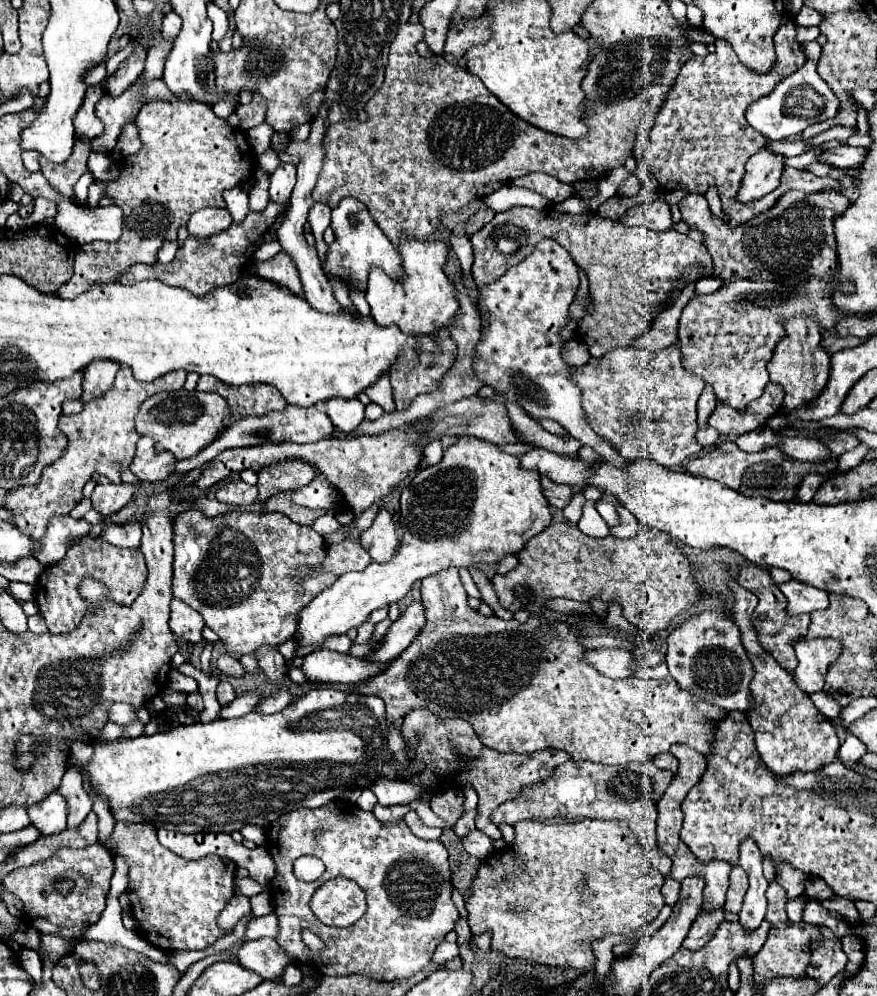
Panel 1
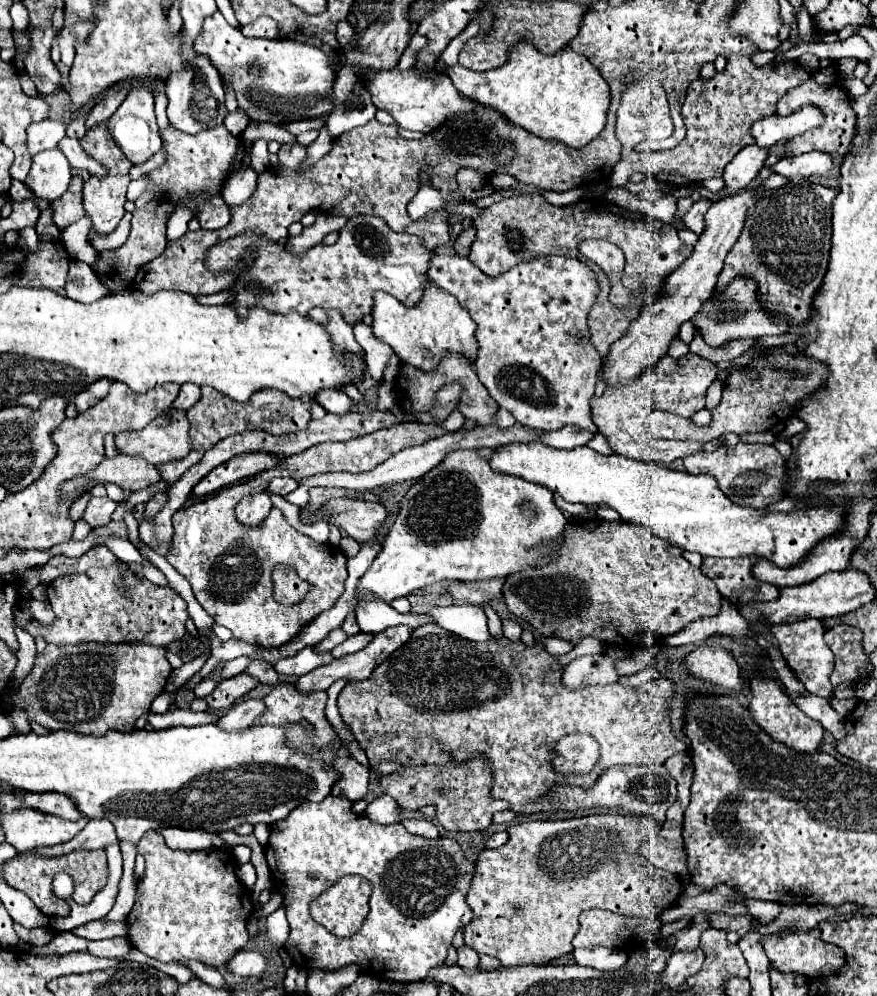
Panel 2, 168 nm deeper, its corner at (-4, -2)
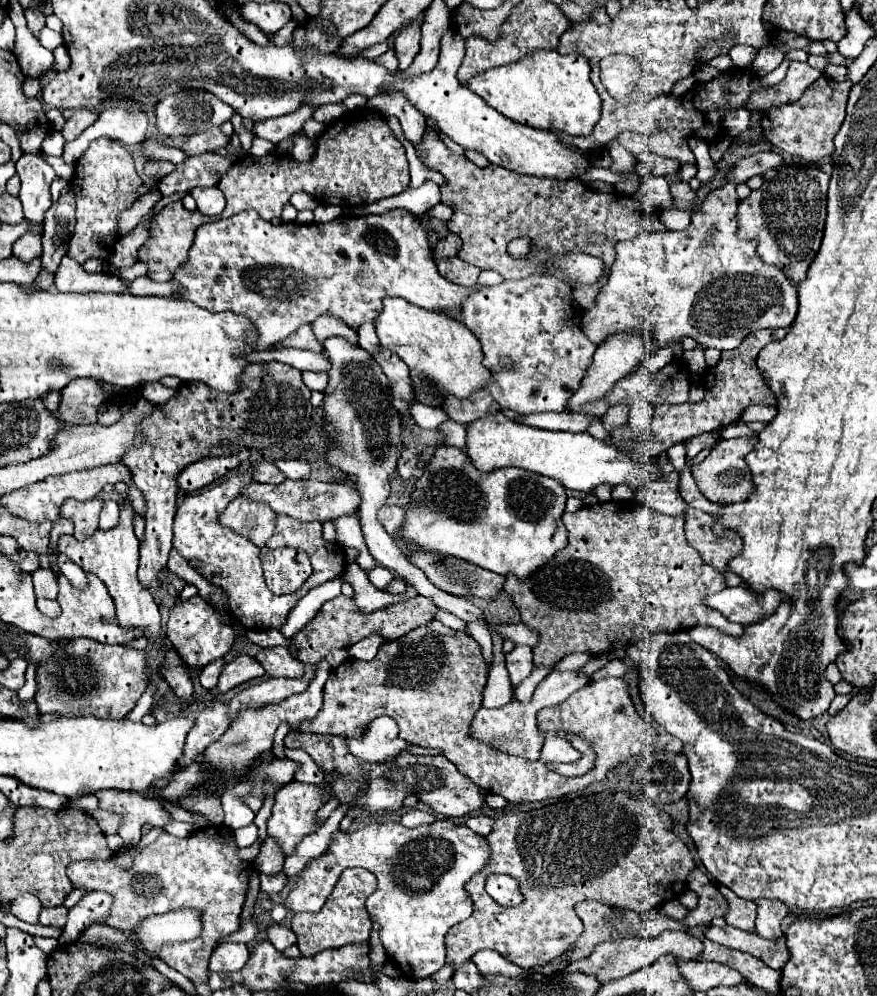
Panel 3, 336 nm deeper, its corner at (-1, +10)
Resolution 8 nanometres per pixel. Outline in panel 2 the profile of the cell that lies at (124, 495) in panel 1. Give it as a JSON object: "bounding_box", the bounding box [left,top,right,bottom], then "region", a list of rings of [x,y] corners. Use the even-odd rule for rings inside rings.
{"bounding_box":[83,497,119,527],"region":[[[93,497],[87,505],[87,511],[83,515],[83,519],[87,523],[91,523],[91,527],[101,527],[107,525],[111,521],[111,513],[119,507],[117,501],[109,499],[109,497]]]}

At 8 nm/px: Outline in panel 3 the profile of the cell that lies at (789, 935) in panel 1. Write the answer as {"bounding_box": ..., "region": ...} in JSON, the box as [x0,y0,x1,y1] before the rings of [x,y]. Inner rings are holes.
{"bounding_box":[718,885,756,933],"region":[[[718,885],[718,889],[720,889],[720,893],[724,895],[724,899],[728,903],[728,911],[724,913],[724,921],[732,927],[751,933],[756,932],[756,905],[754,905],[754,901],[740,899],[734,891],[730,891],[724,885]]]}

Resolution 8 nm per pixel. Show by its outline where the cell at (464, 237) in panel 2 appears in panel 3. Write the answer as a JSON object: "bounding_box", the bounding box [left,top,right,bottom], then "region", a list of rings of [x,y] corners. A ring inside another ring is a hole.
{"bounding_box":[434,233,460,261],"region":[[[450,233],[446,239],[438,241],[438,245],[434,247],[434,261],[436,259],[444,259],[444,257],[454,257],[458,253],[458,249],[460,249],[460,239],[456,239]]]}

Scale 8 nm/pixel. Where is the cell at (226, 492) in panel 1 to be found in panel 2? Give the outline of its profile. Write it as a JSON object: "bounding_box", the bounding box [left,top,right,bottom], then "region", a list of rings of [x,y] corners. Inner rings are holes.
{"bounding_box":[235,493,273,525],"region":[[[255,493],[255,495],[243,497],[237,503],[235,515],[243,525],[259,525],[267,517],[271,507],[273,507],[271,499],[265,493]]]}

